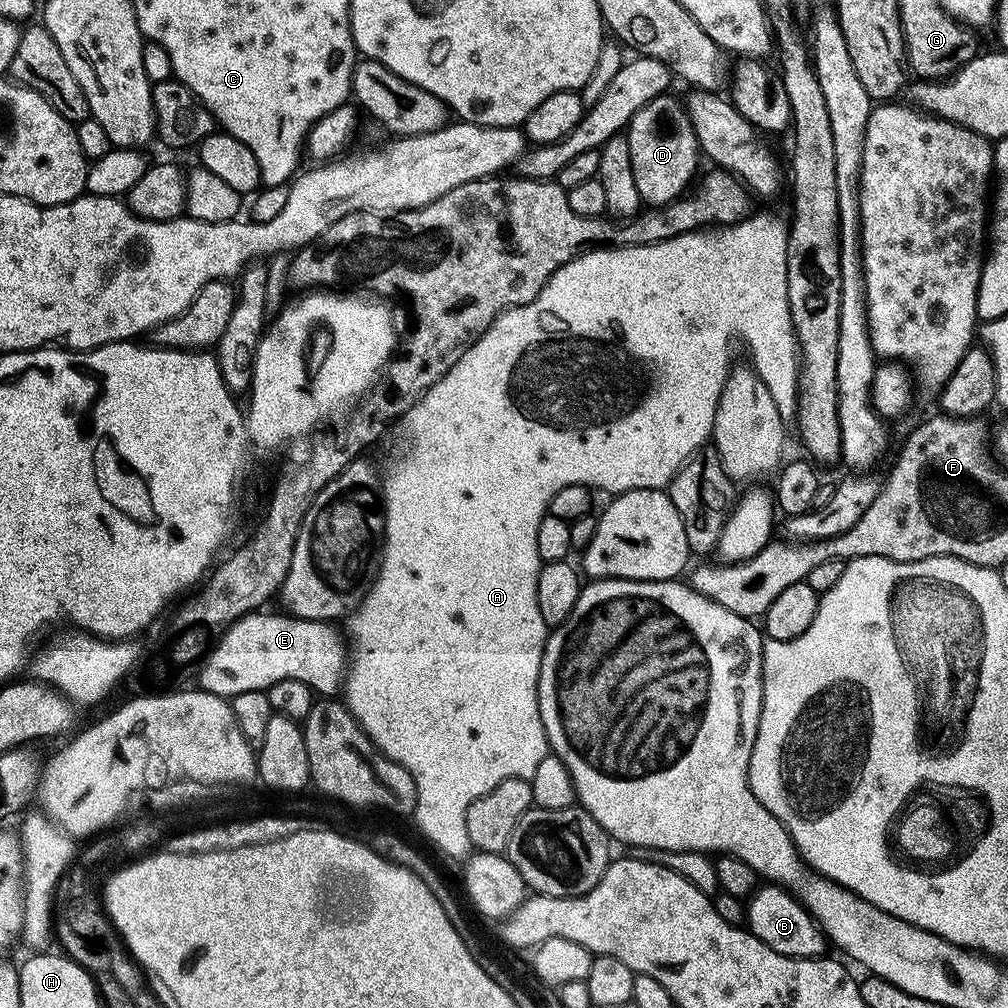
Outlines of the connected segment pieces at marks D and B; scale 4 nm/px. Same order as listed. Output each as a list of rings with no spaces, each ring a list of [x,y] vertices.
[[[672,94],[654,98],[646,102],[646,106],[638,110],[638,114],[634,114],[634,118],[628,123],[626,135],[634,183],[641,201],[648,206],[659,206],[671,204],[685,195],[686,189],[697,175],[696,163],[702,160],[700,143],[696,140],[696,131],[688,116],[687,107],[681,101],[679,104]]]
[[[761,883],[756,891],[747,897],[746,927],[762,942],[766,942],[766,946],[770,946],[770,950],[783,956],[815,960],[825,955],[824,929],[817,924],[800,901],[795,899],[788,889],[781,888],[779,884]]]

